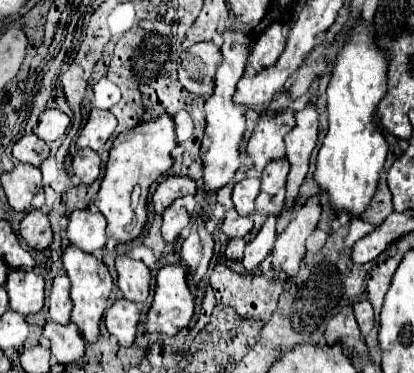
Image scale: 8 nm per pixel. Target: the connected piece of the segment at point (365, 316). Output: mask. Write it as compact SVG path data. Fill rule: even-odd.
M368 301L354 303L354 315L356 315L356 321L360 325L362 335L368 335L372 331L372 327L374 327L374 311L372 311L372 305Z

